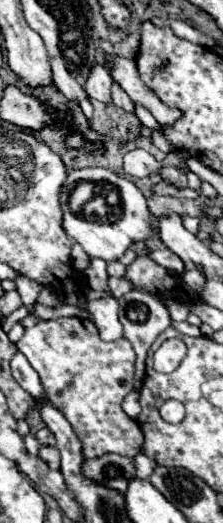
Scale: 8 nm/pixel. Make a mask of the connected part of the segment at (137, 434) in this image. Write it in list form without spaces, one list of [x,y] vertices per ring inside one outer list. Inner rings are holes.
[[[57,318],[27,328],[17,348],[37,370],[49,400],[73,426],[87,458],[97,458],[107,452],[123,456],[143,452],[143,432],[121,408],[125,396],[133,390],[135,378],[135,350],[127,338],[103,342],[91,320]]]

